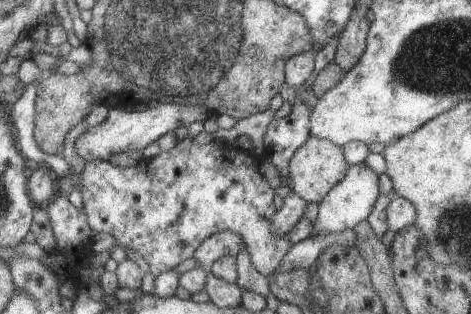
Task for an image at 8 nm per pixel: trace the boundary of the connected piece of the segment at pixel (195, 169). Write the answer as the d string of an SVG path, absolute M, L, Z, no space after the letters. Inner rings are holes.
M177 142L170 149L161 150L155 157L138 161L130 167L115 167L108 161L88 161L76 178L80 181L79 192L88 227L95 234L112 236L122 248L136 251L145 260L152 276L172 270L182 261L192 258L192 253L204 239L228 230L240 235L252 266L260 275L268 278L276 272L291 243L287 236L272 237L270 233L270 219L275 213L272 204L274 191L260 175L259 165L260 157L256 152L241 151L233 146L216 147L214 143L191 143L189 149L182 151Z

